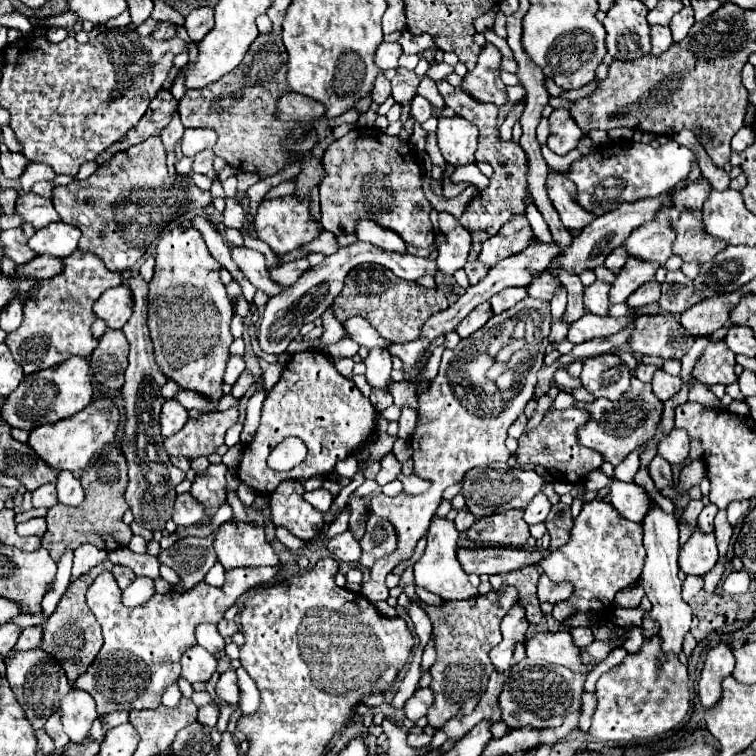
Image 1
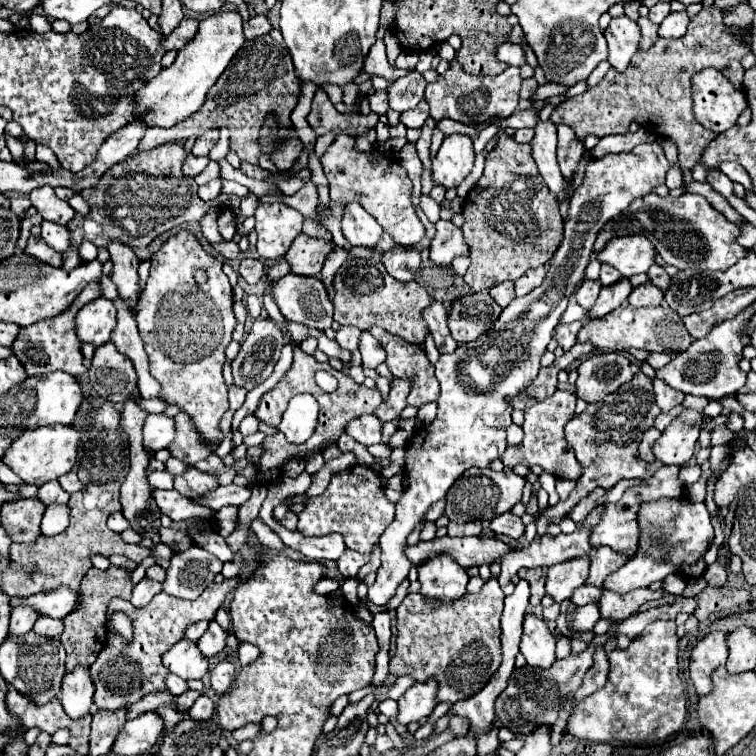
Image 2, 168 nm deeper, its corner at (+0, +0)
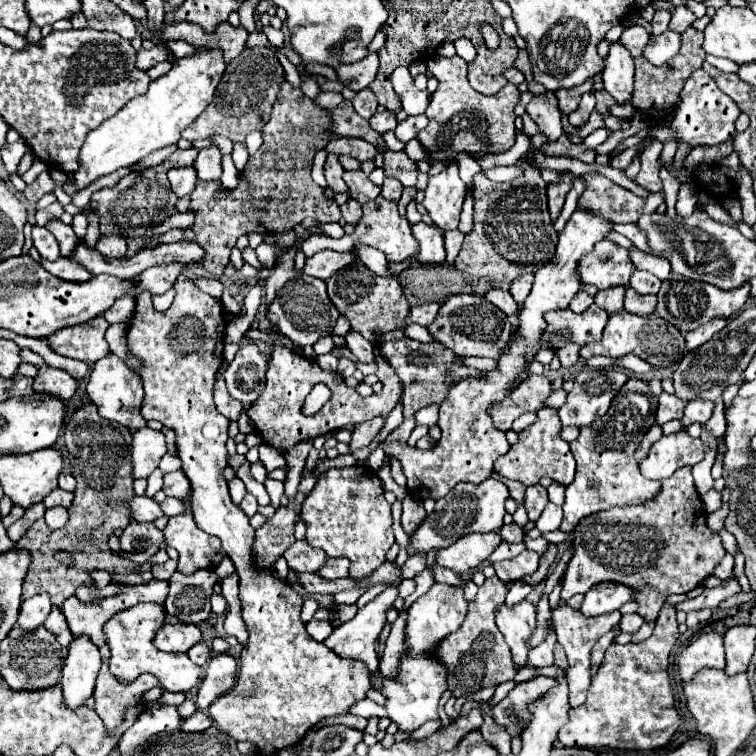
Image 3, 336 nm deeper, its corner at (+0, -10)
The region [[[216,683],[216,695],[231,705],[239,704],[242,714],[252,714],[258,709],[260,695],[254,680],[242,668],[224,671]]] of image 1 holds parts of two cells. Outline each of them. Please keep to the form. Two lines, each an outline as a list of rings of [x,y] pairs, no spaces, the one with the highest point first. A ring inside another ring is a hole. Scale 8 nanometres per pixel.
[[[242,668],[235,669],[237,673],[238,687],[240,688],[239,707],[242,714],[252,714],[258,709],[260,703],[260,695],[254,680],[250,678],[250,675]]]
[[[235,669],[224,671],[216,683],[216,695],[231,705],[239,704],[240,688],[238,687],[237,673]]]

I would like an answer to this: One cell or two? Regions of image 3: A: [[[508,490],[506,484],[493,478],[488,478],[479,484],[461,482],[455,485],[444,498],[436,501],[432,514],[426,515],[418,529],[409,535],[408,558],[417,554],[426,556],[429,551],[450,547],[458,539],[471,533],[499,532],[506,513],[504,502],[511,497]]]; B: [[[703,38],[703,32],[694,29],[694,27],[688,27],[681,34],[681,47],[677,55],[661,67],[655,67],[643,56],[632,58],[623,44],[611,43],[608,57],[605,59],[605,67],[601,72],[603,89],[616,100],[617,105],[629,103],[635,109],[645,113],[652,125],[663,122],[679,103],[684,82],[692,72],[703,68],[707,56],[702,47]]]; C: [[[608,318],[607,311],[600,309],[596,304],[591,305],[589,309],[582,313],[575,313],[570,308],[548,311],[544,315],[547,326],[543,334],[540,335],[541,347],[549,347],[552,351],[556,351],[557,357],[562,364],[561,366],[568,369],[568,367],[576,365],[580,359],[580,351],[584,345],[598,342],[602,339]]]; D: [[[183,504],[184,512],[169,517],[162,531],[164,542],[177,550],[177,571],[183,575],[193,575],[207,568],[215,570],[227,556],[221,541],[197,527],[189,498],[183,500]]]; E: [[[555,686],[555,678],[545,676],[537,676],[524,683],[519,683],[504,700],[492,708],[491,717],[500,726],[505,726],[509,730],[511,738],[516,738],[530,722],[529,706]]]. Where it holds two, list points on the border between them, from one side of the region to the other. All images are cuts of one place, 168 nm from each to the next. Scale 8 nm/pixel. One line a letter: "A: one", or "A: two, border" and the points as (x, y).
A: one
B: two, border (633, 58), (633, 90), (628, 100), (629, 102)
C: two, border (580, 348), (575, 342), (568, 342), (557, 352)
D: one
E: one

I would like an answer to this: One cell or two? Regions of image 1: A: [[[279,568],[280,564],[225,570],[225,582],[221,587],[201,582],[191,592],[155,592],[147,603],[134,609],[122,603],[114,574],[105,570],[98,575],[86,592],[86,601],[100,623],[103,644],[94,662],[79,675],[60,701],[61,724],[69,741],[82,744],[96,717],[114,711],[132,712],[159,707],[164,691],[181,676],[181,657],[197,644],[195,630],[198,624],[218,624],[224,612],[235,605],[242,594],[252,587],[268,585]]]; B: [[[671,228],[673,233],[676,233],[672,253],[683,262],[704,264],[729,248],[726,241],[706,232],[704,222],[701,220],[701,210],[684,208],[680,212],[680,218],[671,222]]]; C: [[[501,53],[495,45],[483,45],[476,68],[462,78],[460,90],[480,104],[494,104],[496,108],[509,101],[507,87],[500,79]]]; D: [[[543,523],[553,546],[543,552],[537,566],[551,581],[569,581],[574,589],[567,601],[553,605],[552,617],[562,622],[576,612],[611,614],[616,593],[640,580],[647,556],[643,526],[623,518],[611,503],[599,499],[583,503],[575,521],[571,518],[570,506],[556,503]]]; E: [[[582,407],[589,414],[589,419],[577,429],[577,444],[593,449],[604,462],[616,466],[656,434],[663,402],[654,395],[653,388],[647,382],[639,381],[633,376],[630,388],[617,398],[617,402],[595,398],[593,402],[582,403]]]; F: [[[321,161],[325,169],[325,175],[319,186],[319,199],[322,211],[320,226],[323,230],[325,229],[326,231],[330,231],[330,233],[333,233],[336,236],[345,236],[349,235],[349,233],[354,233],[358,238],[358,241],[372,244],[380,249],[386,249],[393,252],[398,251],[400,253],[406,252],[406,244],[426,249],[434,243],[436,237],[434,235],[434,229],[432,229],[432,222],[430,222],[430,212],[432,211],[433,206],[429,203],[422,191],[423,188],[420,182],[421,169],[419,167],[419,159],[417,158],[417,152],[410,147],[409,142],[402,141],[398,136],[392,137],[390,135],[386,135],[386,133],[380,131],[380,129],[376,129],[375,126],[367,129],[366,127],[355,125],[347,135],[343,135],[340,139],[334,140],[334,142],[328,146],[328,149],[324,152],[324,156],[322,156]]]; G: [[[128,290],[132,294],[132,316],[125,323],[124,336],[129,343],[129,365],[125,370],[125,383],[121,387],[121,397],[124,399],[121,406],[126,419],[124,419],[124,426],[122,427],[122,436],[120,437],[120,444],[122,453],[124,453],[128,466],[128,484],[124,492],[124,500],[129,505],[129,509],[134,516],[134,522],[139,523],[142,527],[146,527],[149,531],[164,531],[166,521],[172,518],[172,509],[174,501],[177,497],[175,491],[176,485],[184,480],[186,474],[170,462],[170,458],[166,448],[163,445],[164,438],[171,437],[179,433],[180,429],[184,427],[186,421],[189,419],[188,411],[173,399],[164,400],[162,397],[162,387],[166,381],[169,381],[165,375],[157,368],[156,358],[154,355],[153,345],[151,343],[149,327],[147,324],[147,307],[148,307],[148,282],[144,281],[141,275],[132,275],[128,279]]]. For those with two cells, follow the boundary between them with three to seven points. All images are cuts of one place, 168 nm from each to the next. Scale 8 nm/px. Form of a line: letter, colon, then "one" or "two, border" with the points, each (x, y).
A: two, border (72, 685), (85, 690), (91, 696), (99, 716)
B: one
C: one
D: two, border (574, 521), (567, 540), (553, 546)
E: one
F: two, border (353, 232), (352, 228), (359, 217), (370, 217), (393, 230), (405, 244)
G: two, border (165, 400), (160, 407), (158, 420), (159, 432), (163, 438)

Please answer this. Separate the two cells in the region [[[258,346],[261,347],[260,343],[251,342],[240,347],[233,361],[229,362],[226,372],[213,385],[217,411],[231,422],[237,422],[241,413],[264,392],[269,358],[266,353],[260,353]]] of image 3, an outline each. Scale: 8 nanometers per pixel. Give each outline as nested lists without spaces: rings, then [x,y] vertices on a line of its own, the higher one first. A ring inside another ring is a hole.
[[[251,342],[240,347],[221,377],[230,397],[243,403],[245,409],[259,399],[265,388],[269,358],[260,353],[258,346],[260,343]]]
[[[219,378],[213,385],[213,399],[217,407],[217,411],[224,415],[231,422],[237,422],[245,408],[243,403],[233,399],[228,394],[225,380]]]

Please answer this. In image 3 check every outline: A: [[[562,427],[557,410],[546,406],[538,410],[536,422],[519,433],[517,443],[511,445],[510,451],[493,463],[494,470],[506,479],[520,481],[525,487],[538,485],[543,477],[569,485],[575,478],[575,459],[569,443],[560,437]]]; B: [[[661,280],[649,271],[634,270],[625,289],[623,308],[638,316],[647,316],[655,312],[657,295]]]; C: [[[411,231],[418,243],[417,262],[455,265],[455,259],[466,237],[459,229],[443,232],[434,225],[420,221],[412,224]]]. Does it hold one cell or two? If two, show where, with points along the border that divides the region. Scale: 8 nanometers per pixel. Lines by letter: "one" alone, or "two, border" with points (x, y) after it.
A: one
B: two, border (628, 286), (637, 292), (655, 295)
C: two, border (443, 232), (444, 260), (446, 262)

